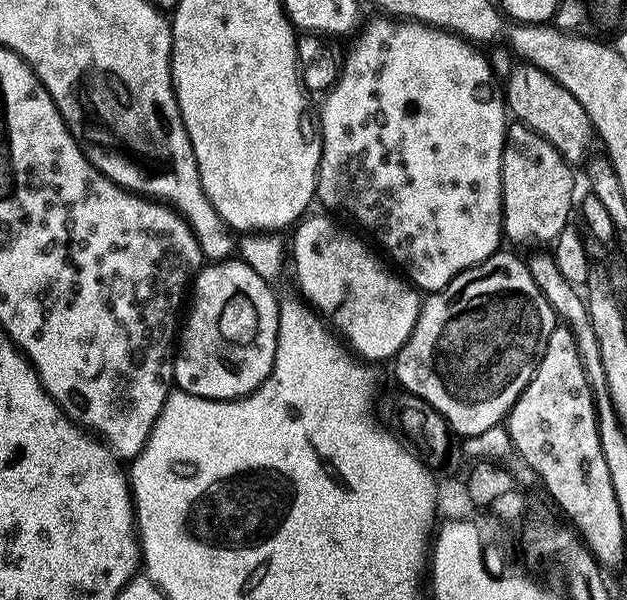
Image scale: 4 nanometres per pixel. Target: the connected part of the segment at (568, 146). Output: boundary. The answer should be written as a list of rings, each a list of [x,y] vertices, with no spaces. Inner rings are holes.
[[[516,62],[511,75],[505,80],[505,102],[508,112],[518,122],[545,137],[545,141],[559,150],[561,157],[568,163],[582,164],[592,154],[591,142],[594,144],[597,136],[585,109],[581,109],[577,97],[573,97],[565,85],[553,81],[549,73],[537,69],[531,63]]]

